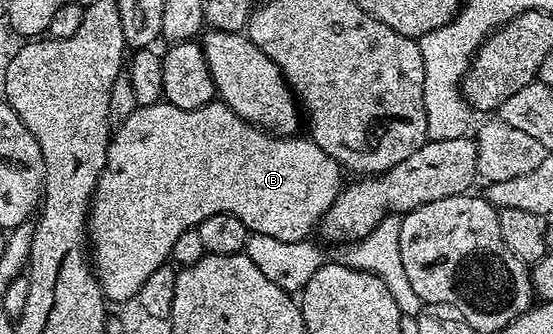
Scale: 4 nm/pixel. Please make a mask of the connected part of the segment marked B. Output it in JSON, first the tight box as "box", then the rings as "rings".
{"box":[87,102,343,302],"rings":[[[164,102],[142,108],[137,107],[131,114],[131,118],[127,118],[127,122],[116,125],[112,133],[105,159],[105,169],[101,171],[87,217],[87,240],[91,245],[91,263],[97,274],[97,281],[101,283],[106,301],[122,302],[140,297],[143,282],[147,282],[147,278],[151,278],[155,270],[166,267],[170,263],[173,247],[179,239],[179,234],[183,234],[189,228],[196,228],[203,222],[203,218],[211,218],[211,214],[231,214],[239,218],[239,222],[243,222],[243,226],[247,226],[250,233],[267,234],[267,238],[275,238],[279,242],[309,240],[312,232],[314,235],[315,229],[327,214],[327,210],[331,210],[335,198],[342,190],[343,169],[335,162],[335,158],[323,154],[323,150],[319,150],[319,146],[312,138],[297,139],[293,136],[274,136],[271,132],[263,132],[254,124],[249,124],[243,118],[239,118],[239,114],[235,114],[220,102],[211,103],[190,112],[179,110],[179,106],[171,106]]]}

